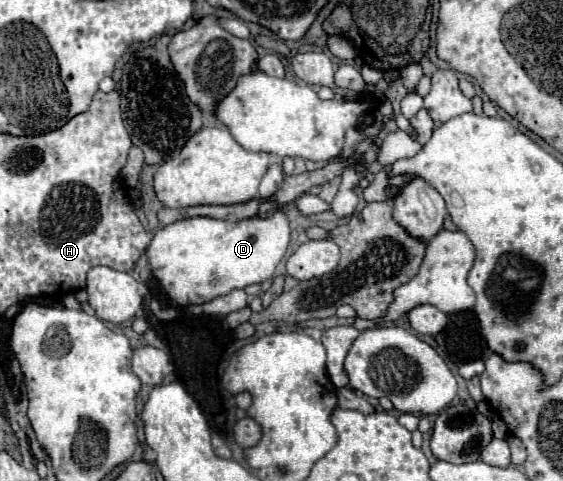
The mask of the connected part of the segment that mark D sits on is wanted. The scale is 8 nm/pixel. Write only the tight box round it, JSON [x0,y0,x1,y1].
[148,211,290,305]

